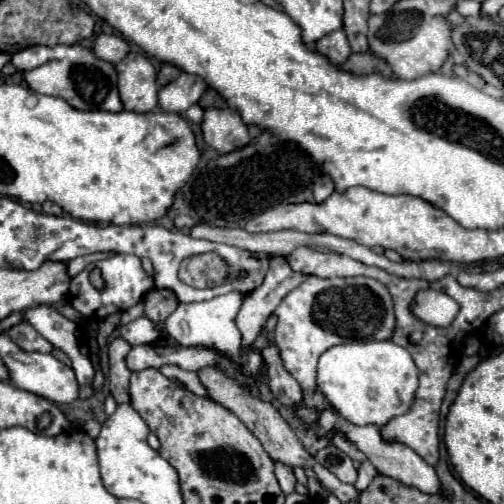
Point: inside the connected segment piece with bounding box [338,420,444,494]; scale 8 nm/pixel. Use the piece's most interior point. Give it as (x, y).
(396, 461)

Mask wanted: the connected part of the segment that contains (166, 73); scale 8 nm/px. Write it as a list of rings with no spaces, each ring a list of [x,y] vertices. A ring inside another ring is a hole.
[[[164,64],[162,70],[160,70],[160,74],[158,74],[158,84],[160,84],[160,86],[166,86],[168,82],[176,80],[178,76],[180,76],[180,70],[178,70],[176,66],[172,66],[172,64]]]

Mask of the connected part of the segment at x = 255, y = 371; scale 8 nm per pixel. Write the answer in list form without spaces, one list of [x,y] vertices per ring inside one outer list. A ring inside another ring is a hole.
[[[228,292],[224,296],[216,296],[208,302],[196,302],[196,304],[178,304],[176,312],[168,316],[166,320],[166,332],[180,344],[180,346],[214,346],[218,350],[224,352],[224,356],[230,360],[237,362],[247,368],[249,375],[259,377],[260,375],[260,360],[262,356],[258,352],[244,348],[241,344],[240,330],[234,324],[234,318],[242,306],[244,294],[242,292]],[[244,352],[244,361],[241,363],[234,357],[230,357],[231,353]]]

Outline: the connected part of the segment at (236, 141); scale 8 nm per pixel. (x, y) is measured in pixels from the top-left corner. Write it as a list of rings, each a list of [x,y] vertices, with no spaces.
[[[216,106],[206,108],[200,128],[202,128],[204,142],[210,144],[220,154],[242,148],[250,140],[246,124],[242,122],[238,110],[234,108],[226,108],[226,110]]]

